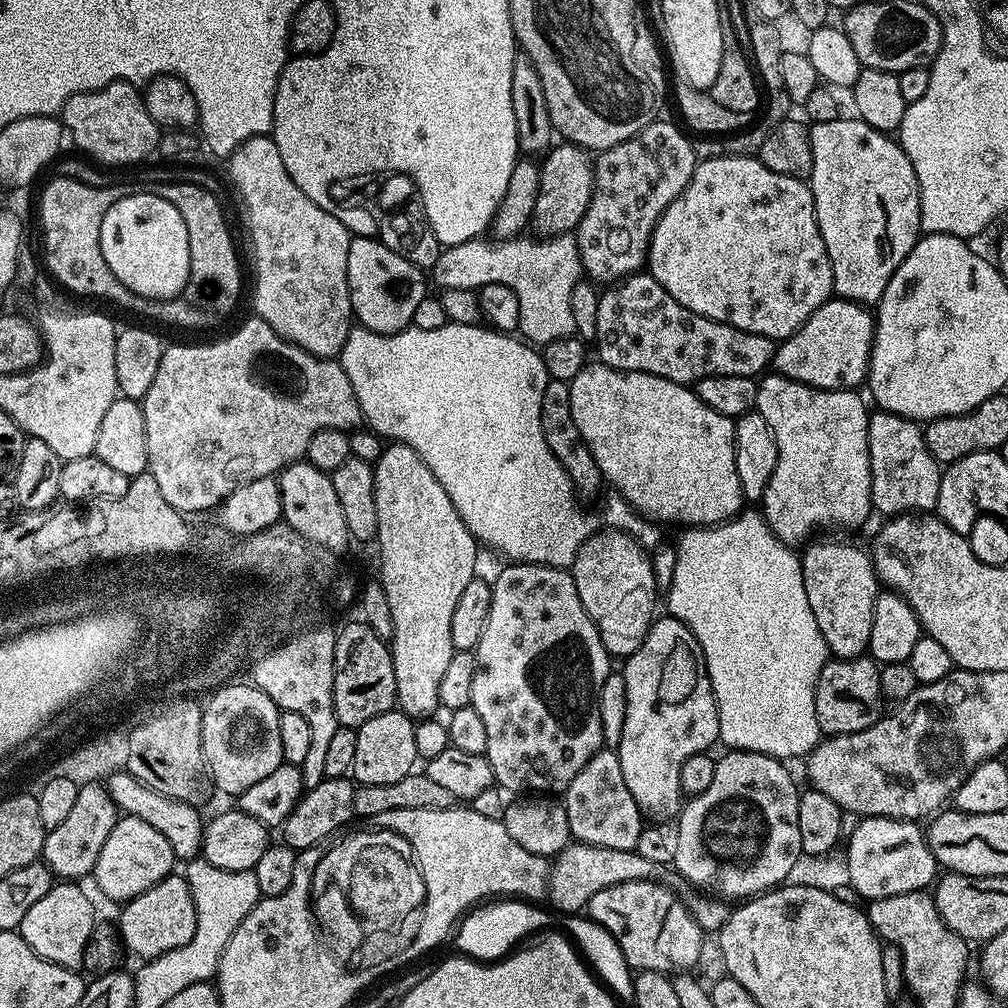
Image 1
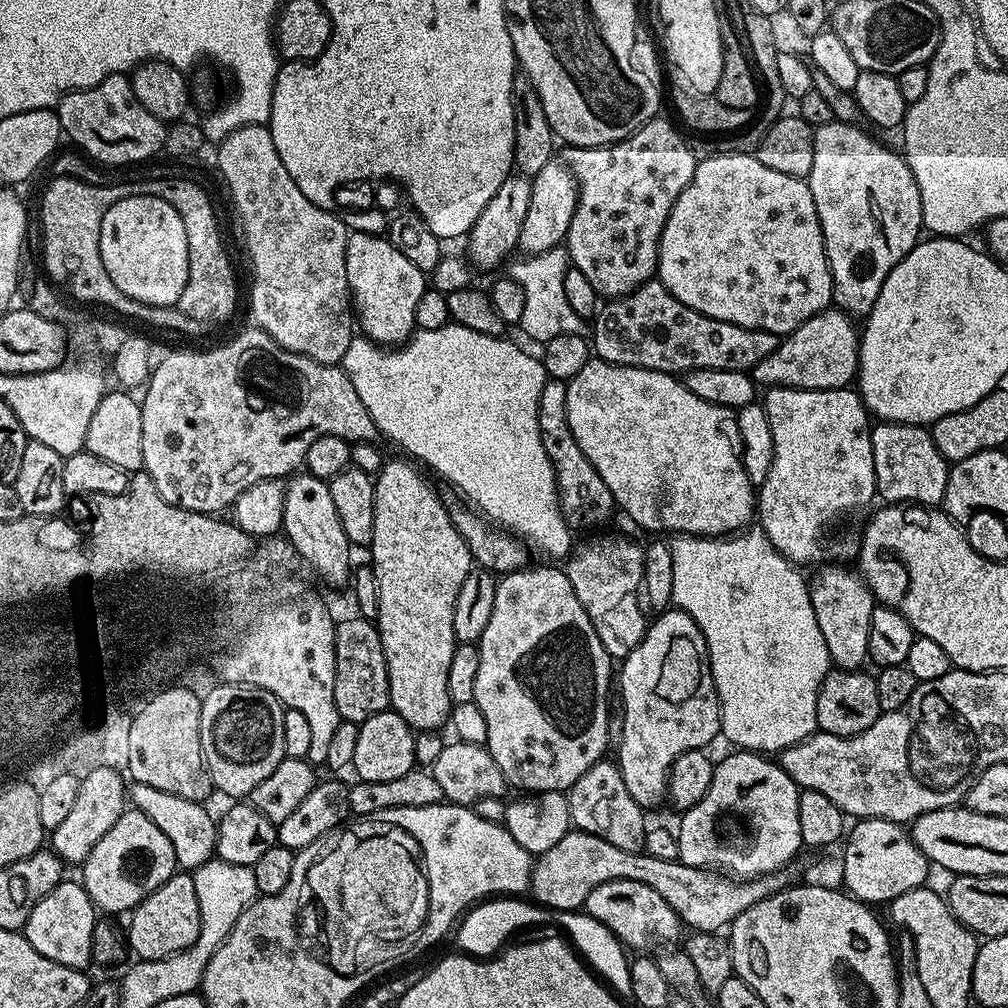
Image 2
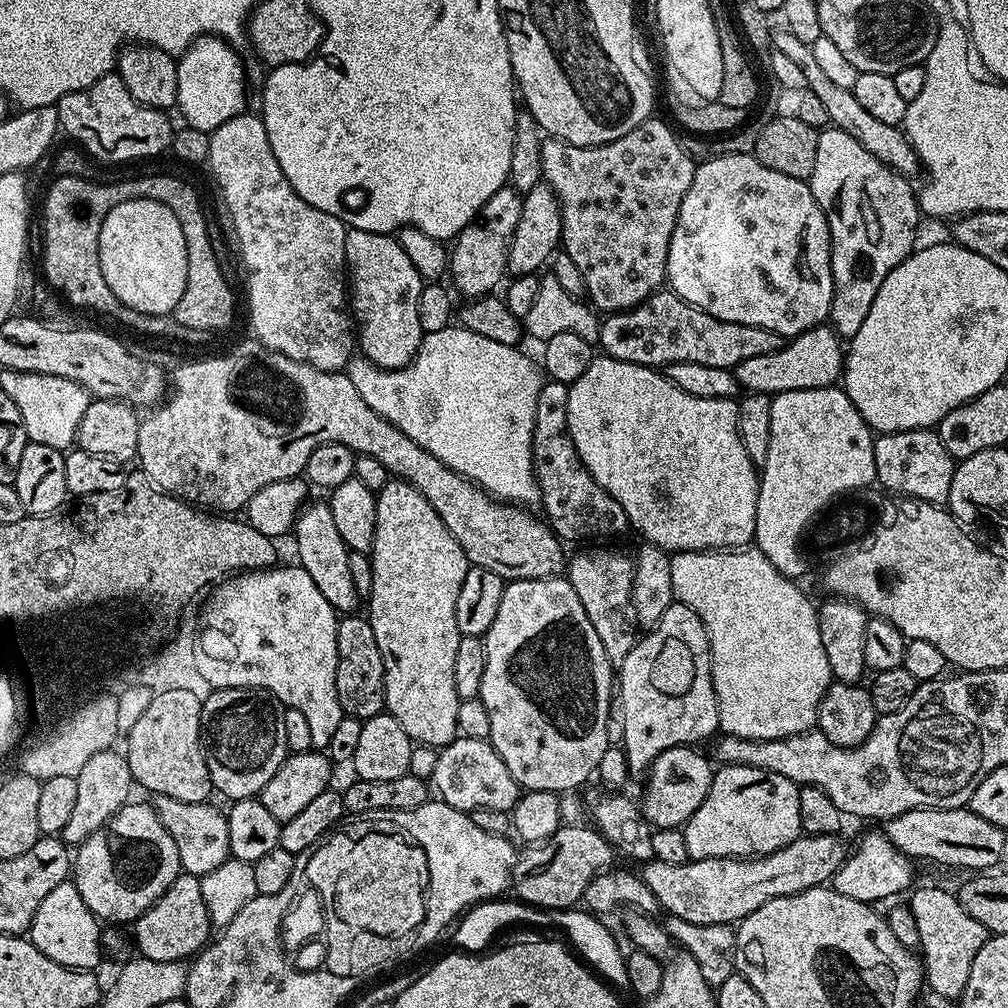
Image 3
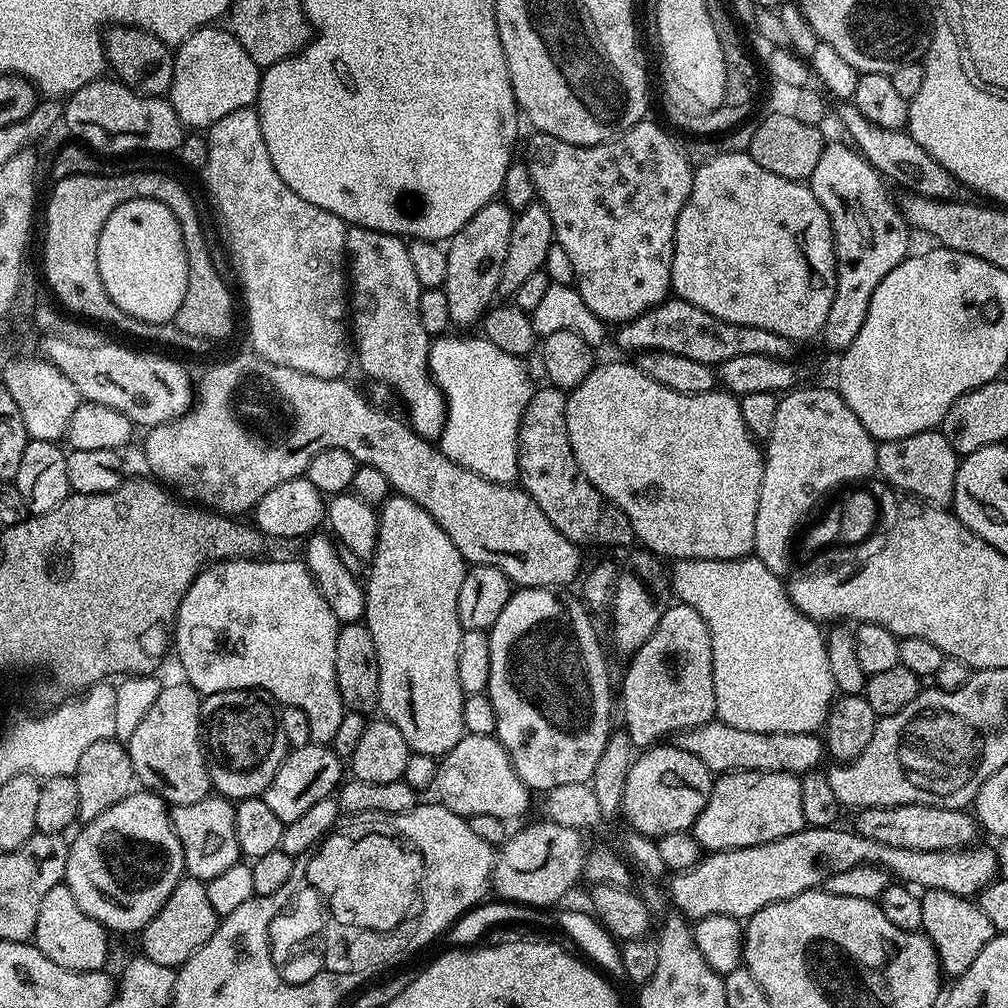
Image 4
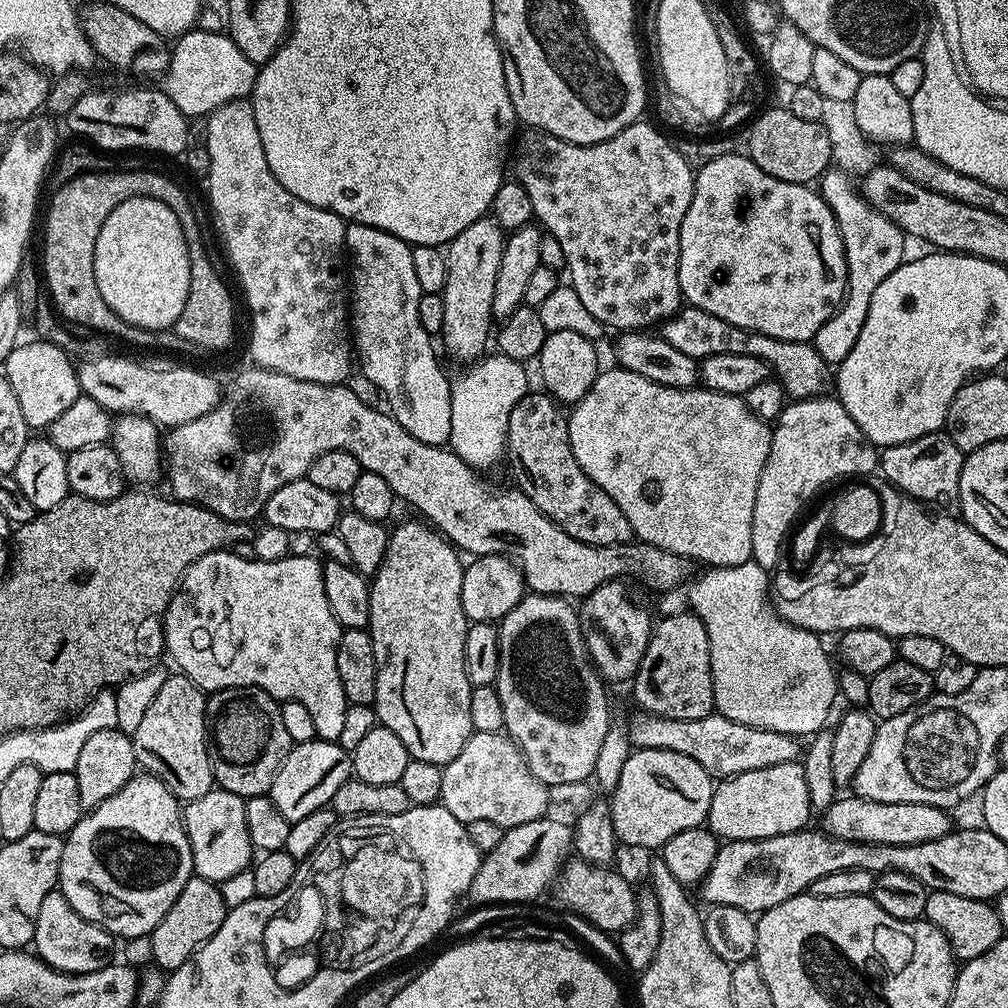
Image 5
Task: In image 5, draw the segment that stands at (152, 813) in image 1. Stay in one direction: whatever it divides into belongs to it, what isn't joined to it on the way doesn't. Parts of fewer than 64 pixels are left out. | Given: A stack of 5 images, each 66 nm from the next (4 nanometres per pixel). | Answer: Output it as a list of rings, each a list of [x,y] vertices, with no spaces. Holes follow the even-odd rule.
[[[213,787],[212,791],[202,794],[202,798],[194,798],[183,805],[184,829],[192,851],[193,873],[206,878],[211,884],[220,884],[226,878],[234,878],[234,874],[249,871],[254,860],[254,849],[246,830],[245,797],[227,792],[225,788]]]

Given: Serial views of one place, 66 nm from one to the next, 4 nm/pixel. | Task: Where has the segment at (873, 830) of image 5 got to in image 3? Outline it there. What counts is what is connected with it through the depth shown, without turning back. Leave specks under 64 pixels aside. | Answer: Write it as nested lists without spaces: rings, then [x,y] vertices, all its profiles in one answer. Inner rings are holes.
[[[965,806],[962,808],[915,808],[914,810],[906,810],[906,814],[898,814],[893,820],[887,821],[883,825],[882,831],[885,836],[890,838],[890,842],[894,842],[894,846],[907,854],[913,861],[933,860],[936,864],[945,864],[948,868],[972,868],[968,870],[992,870],[997,867],[996,864],[1004,856],[1004,836],[1005,829],[994,826],[994,822],[986,822],[986,818],[982,818],[978,814],[974,814],[972,809]]]

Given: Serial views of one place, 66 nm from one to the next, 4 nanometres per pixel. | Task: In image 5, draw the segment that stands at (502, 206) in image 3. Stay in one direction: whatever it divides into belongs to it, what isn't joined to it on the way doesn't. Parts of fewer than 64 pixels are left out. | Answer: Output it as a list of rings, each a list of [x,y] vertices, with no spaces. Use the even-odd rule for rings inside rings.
[[[485,218],[466,226],[466,230],[447,245],[448,269],[442,293],[446,302],[446,322],[442,341],[449,354],[463,362],[475,361],[485,351],[483,348],[490,344],[490,333],[494,328],[494,281],[498,279],[505,239],[504,229],[495,220]]]

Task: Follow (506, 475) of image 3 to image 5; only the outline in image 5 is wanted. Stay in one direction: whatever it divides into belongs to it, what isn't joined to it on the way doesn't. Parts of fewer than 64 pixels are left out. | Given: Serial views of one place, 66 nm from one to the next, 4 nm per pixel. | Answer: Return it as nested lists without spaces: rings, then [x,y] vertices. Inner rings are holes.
[[[499,354],[487,356],[469,363],[465,367],[468,369],[452,380],[452,410],[448,418],[452,451],[477,470],[492,468],[505,459],[510,412],[530,390],[528,372],[524,369],[527,367],[521,361]]]

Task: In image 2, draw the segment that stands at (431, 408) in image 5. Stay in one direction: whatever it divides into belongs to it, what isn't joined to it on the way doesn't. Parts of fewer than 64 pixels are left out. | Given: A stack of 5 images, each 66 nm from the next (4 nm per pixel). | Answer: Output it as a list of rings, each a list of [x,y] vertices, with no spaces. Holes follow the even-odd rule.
[[[349,231],[346,242],[346,278],[359,331],[368,339],[381,346],[399,346],[417,331],[414,310],[418,310],[418,298],[422,298],[426,287],[426,273],[418,270],[414,262],[408,261],[388,241],[387,235]]]

